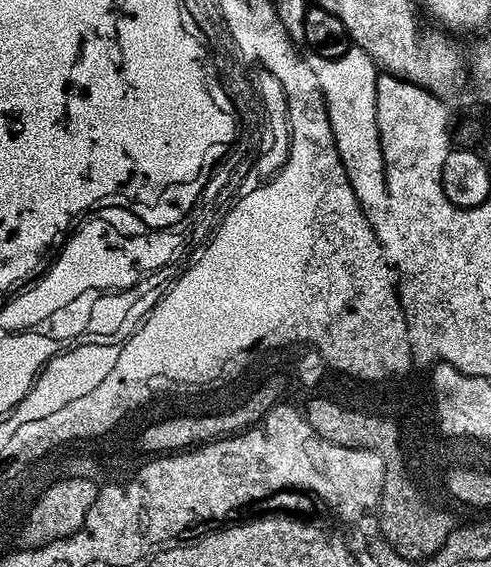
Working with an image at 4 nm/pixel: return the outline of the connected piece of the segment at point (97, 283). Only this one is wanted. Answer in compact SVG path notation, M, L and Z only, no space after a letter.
M100 208L96 216L92 216L76 232L72 246L66 248L49 269L48 298L58 298L61 302L78 302L81 298L88 298L88 302L100 302L104 296L122 298L116 294L116 285L134 282L134 264L146 264L144 258L152 258L158 256L160 250L168 250L170 238L152 234L156 234L152 232L152 226L146 232L146 226L136 220L136 212Z

